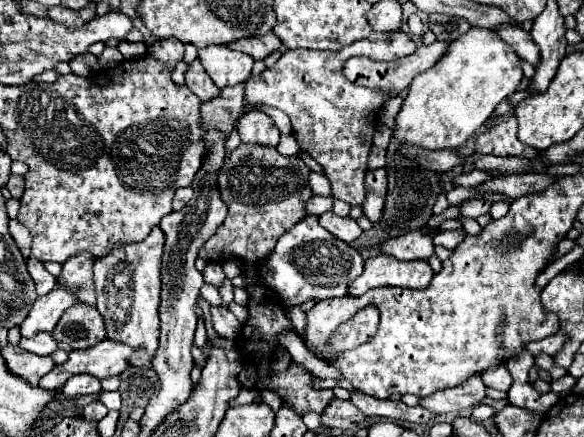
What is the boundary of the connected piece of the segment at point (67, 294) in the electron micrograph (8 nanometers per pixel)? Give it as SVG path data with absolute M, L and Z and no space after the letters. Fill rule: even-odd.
M57 284L49 294L37 298L37 302L33 304L27 318L21 324L21 334L33 336L35 332L41 332L41 330L53 332L61 314L73 304L79 304L79 300L75 298L75 292Z

